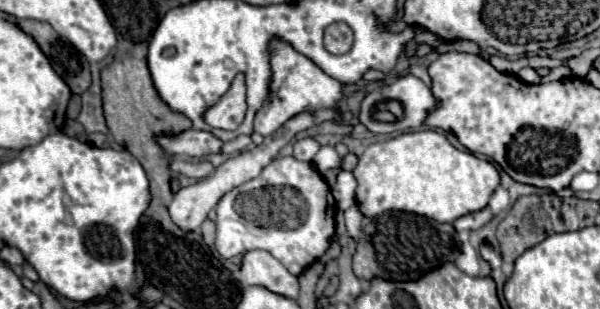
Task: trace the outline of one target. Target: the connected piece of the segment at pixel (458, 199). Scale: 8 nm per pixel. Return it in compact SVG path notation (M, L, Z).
M433 129L403 133L389 141L369 145L365 153L359 157L353 175L359 185L355 189L357 207L369 219L375 219L383 211L407 211L407 213L429 217L437 223L453 223L457 217L463 217L471 211L481 211L489 203L493 191L499 185L499 173L489 161L475 157L473 153L455 149L449 143L449 139L445 139L443 133Z

